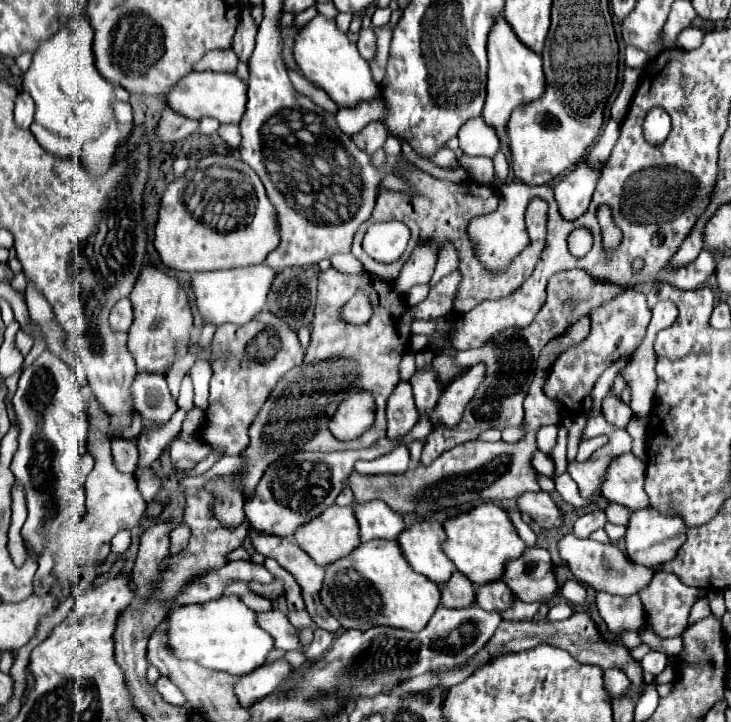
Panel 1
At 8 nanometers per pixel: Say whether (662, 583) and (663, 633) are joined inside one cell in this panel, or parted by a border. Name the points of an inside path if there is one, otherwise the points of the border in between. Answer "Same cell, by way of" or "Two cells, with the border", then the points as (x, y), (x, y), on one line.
Same cell, by way of (654, 608)

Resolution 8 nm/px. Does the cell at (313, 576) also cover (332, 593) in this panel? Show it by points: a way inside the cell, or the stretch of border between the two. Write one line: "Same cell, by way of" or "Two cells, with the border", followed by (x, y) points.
Two cells, with the border (325, 568), (325, 579), (323, 589), (321, 592), (321, 598), (324, 602), (324, 605), (330, 610), (330, 613), (341, 623), (342, 630)

